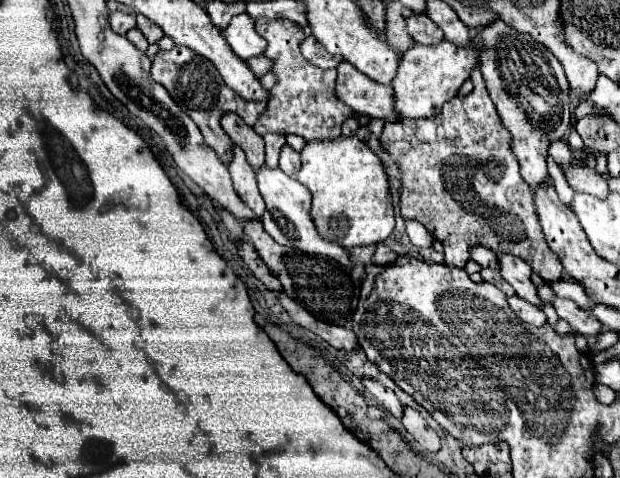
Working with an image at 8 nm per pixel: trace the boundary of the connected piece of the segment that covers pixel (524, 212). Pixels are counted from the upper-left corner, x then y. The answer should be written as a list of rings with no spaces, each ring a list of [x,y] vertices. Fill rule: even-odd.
[[[480,69],[472,71],[472,81],[474,81],[474,91],[466,97],[456,97],[448,103],[444,103],[438,121],[428,119],[422,123],[430,123],[430,131],[422,129],[422,139],[420,139],[420,125],[418,121],[398,121],[398,123],[386,123],[384,131],[380,135],[380,141],[384,149],[400,163],[402,173],[404,173],[404,187],[402,187],[402,197],[400,197],[400,209],[402,217],[414,219],[422,223],[428,233],[444,245],[444,257],[448,267],[466,267],[466,261],[470,259],[470,249],[472,247],[486,247],[494,253],[510,253],[510,255],[520,255],[540,277],[548,283],[560,281],[564,267],[560,259],[550,251],[546,245],[546,239],[540,231],[540,223],[536,219],[536,207],[532,203],[532,191],[520,177],[520,167],[516,163],[516,157],[510,151],[510,135],[502,127],[500,117],[492,105],[492,99],[484,87],[484,79]],[[460,157],[498,157],[500,161],[488,161],[482,165],[470,165],[470,163],[460,163]],[[468,177],[486,177],[474,179],[474,191],[468,189]]]

